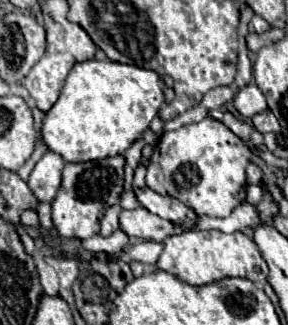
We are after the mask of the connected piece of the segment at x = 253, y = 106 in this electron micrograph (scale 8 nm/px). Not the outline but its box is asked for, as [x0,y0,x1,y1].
[234,83,266,117]

